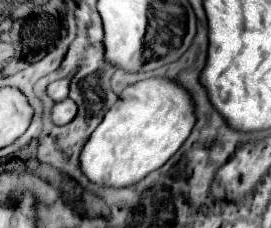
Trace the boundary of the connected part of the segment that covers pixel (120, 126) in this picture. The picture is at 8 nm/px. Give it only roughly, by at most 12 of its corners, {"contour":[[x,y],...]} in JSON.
{"contour":[[167,78],[123,90],[79,154],[99,186],[161,168],[195,124]]}

